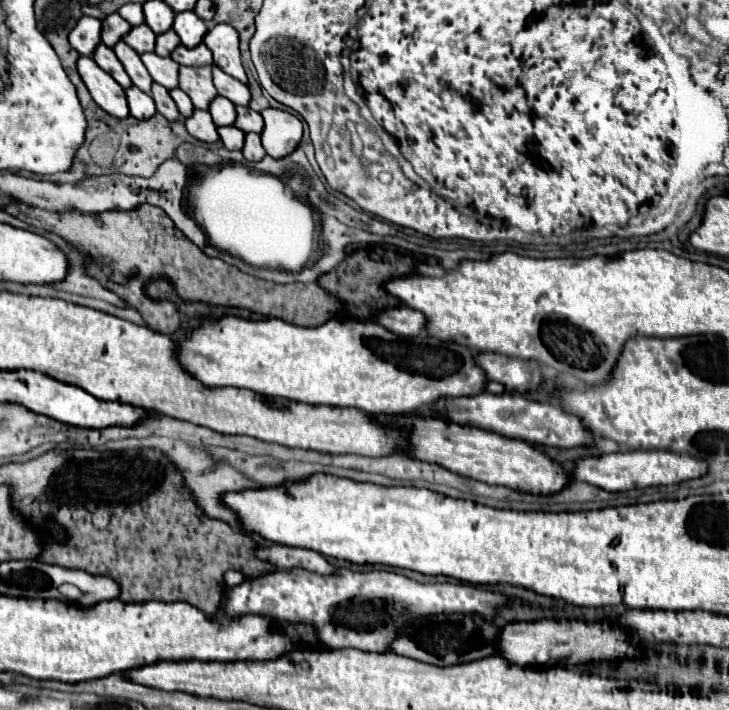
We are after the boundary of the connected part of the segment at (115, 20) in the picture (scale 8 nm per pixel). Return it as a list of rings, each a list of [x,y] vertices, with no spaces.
[[[118,12],[108,14],[104,18],[104,22],[102,22],[102,44],[106,44],[106,46],[112,48],[118,40],[122,40],[124,34],[128,34],[130,28],[132,26]]]

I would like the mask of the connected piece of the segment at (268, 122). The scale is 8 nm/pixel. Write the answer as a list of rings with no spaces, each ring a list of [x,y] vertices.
[[[266,108],[262,118],[264,130],[260,138],[266,154],[276,160],[292,154],[302,138],[302,122],[294,114],[276,108]]]

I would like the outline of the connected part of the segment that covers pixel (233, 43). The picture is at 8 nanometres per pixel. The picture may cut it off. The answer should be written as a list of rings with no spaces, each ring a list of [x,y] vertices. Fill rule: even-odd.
[[[216,24],[212,26],[206,36],[204,36],[204,44],[210,48],[214,64],[224,70],[226,74],[234,76],[240,82],[248,82],[244,68],[242,68],[242,60],[240,60],[240,50],[238,50],[238,34],[236,30],[232,30],[232,26],[228,24]]]

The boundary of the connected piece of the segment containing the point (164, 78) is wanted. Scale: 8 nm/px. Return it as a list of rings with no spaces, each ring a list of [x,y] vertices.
[[[144,52],[142,62],[148,68],[154,82],[162,84],[166,90],[172,90],[178,86],[178,64],[172,58],[162,58],[154,52]]]

